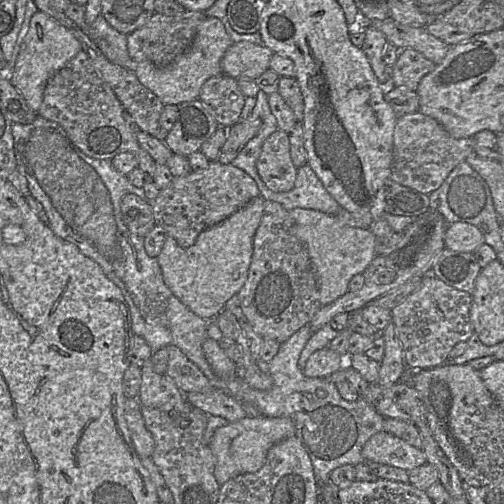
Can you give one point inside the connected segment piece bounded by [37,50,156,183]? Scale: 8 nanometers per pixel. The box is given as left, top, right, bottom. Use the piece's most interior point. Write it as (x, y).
(76, 97)

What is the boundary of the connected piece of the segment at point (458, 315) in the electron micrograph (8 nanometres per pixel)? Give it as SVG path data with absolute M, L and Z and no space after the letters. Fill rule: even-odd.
M433 274L423 277L421 285L391 311L408 369L442 365L457 343L469 340L474 333L470 320L471 304L471 294L453 288Z

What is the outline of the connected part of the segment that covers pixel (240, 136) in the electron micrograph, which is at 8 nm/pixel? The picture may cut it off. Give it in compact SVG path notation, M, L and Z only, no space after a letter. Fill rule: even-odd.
M248 116L245 121L241 121L228 129L225 144L221 148L217 161L223 164L230 164L239 152L243 149L246 143L256 136L262 126L262 120L258 117Z

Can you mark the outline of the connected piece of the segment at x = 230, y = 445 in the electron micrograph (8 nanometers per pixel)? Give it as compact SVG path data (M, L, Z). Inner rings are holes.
M248 415L215 430L209 447L215 456L214 476L219 485L245 473L257 472L265 463L268 450L276 443L295 436L295 425L288 417Z

